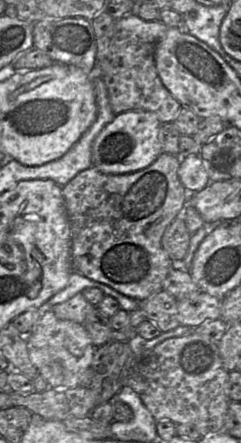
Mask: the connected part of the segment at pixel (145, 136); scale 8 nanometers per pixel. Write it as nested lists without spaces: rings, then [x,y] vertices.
[[[125,111],[117,114],[95,138],[92,145],[92,163],[106,174],[126,174],[150,166],[163,153],[162,123],[154,112]]]

